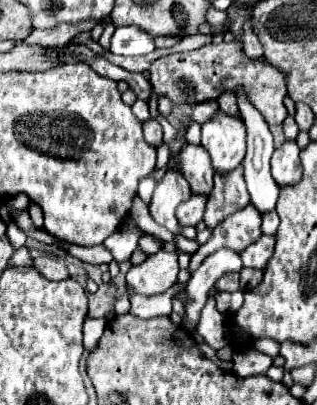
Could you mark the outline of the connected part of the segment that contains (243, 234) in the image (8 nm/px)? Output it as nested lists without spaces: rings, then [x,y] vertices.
[[[248,205],[246,209],[242,211],[236,211],[234,215],[226,217],[214,231],[212,231],[212,237],[206,245],[202,245],[190,259],[190,265],[188,265],[188,271],[194,273],[198,269],[198,265],[202,263],[202,259],[210,253],[214,253],[216,249],[232,249],[236,253],[242,253],[250,243],[254,243],[262,231],[260,231],[260,213]]]

